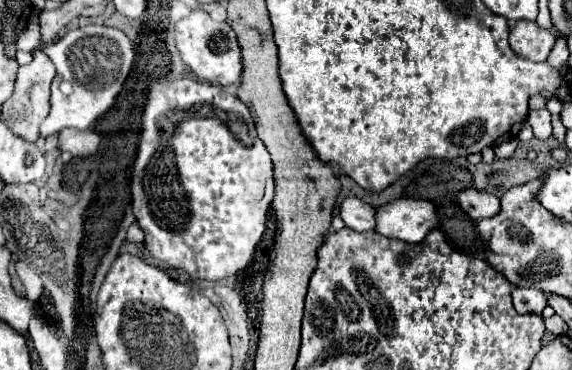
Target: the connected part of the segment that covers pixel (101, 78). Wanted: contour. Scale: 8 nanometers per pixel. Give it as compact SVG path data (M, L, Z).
M32 22L18 35L16 46L18 50L26 52L41 47L44 53L52 59L52 63L56 65L56 77L52 81L52 97L50 97L52 109L50 109L50 115L46 117L46 121L40 125L40 135L42 137L50 137L52 133L58 133L66 127L90 129L98 119L102 119L112 109L116 97L120 95L122 85L124 85L126 77L130 75L134 55L136 55L134 45L130 43L130 39L120 29L110 29L110 27L104 27L104 25L88 25L88 27L82 27L82 29L68 31L62 39L58 39L58 43L44 45L41 42L39 24Z

